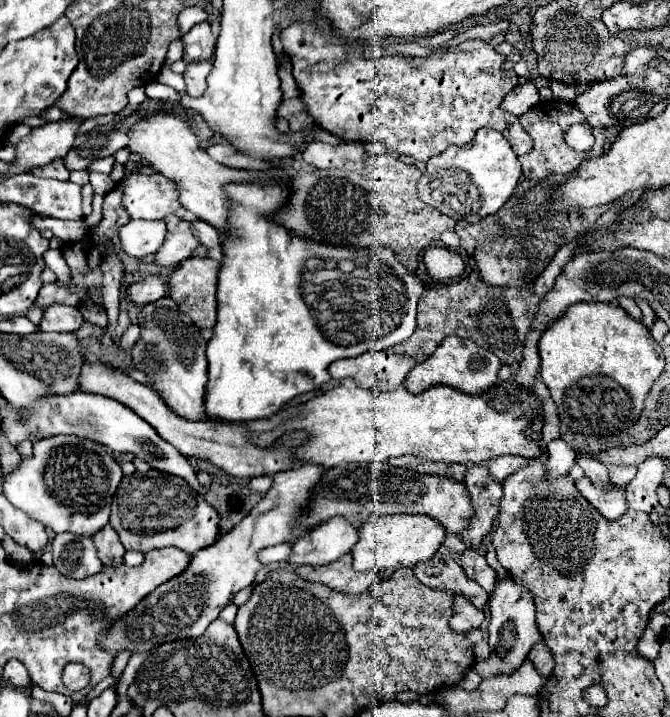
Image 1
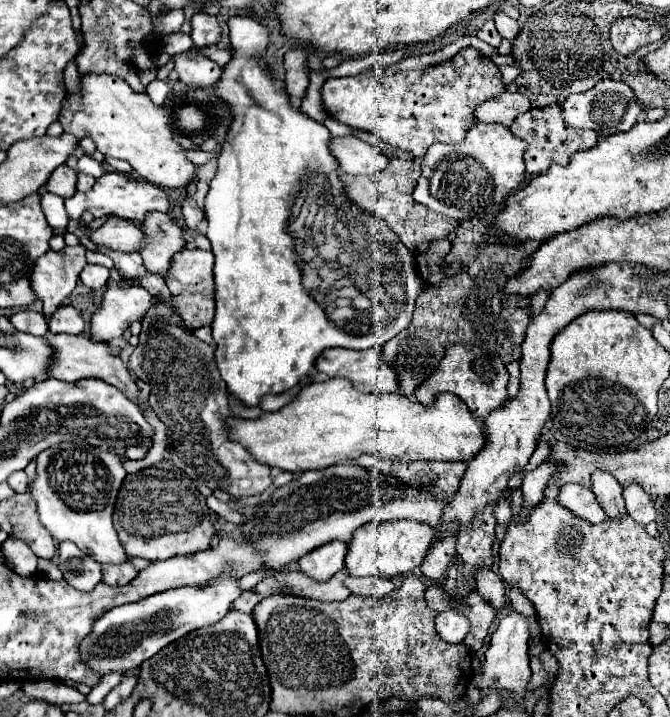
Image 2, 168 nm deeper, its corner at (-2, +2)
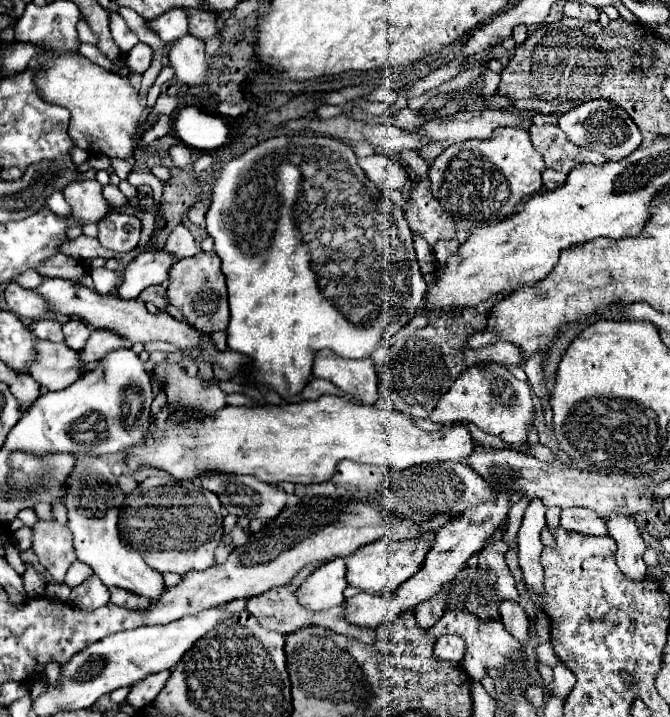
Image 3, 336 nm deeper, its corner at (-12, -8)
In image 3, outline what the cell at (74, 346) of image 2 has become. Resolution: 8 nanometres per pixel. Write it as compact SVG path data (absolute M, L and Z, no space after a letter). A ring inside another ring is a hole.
M36 342L36 352L40 352L30 376L48 390L62 390L84 376L80 352L72 350L64 342Z

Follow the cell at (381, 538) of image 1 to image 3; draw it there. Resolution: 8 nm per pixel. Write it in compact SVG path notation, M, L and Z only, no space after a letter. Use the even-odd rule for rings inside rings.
M426 538L418 540L378 540L368 546L358 548L350 558L346 558L346 580L350 586L364 592L396 592L406 580L410 580L424 564L424 558L430 550L430 542Z

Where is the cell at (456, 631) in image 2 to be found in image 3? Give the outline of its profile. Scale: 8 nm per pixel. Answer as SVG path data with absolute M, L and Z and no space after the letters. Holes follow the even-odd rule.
M440 636L434 644L436 658L460 662L464 656L464 640L460 636Z

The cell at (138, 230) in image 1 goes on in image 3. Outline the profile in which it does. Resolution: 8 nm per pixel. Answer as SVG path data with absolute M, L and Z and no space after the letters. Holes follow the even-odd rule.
M84 234L76 240L68 240L60 252L66 256L72 256L72 258L80 258L80 260L90 260L96 256L106 258L106 260L116 258L116 252L110 248L104 248L98 238L88 238Z

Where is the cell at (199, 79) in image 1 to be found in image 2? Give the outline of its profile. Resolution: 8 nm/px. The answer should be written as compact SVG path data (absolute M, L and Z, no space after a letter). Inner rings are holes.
M194 50L174 54L172 60L174 60L174 70L178 72L180 80L192 88L210 90L218 84L218 78L222 74L222 68L216 62L212 62L210 58Z

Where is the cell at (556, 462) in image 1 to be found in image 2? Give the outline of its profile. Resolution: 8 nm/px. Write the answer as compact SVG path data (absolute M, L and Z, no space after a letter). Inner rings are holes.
M544 462L536 470L532 470L530 474L524 476L520 490L522 490L522 496L526 498L526 506L536 506L538 502L542 502L544 488L546 488L548 480L552 478L554 470L558 470L558 466L554 462Z

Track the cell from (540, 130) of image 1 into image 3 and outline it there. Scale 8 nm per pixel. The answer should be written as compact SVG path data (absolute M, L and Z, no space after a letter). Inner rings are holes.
M556 124L530 126L528 132L534 148L542 154L546 162L546 170L542 172L544 188L552 190L564 184L568 172L578 164L590 162L594 166L602 166L606 162L602 154L572 144Z

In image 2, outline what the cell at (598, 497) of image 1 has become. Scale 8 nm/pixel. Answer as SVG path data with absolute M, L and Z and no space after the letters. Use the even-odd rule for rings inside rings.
M566 484L560 488L558 502L568 508L572 514L576 514L582 520L588 520L592 524L600 524L606 520L604 510L598 506L594 492L590 488L584 488L580 484Z

